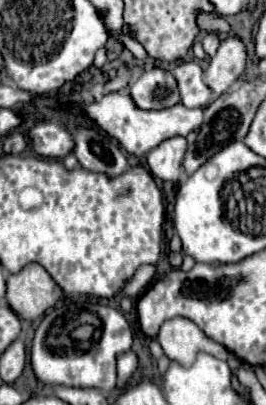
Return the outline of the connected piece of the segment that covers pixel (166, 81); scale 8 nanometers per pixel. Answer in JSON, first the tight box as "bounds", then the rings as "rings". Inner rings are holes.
{"bounds":[128,67,180,109],"rings":[[[162,67],[144,71],[128,91],[140,109],[166,109],[180,103],[176,79]]]}

